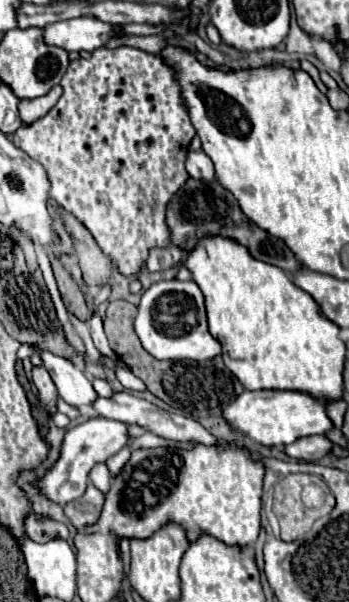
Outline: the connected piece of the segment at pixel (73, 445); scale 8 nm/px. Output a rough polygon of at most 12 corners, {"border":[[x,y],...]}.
{"border":[[127,424],[67,430],[59,460],[33,488],[59,506],[83,496],[91,468],[127,442]]}

